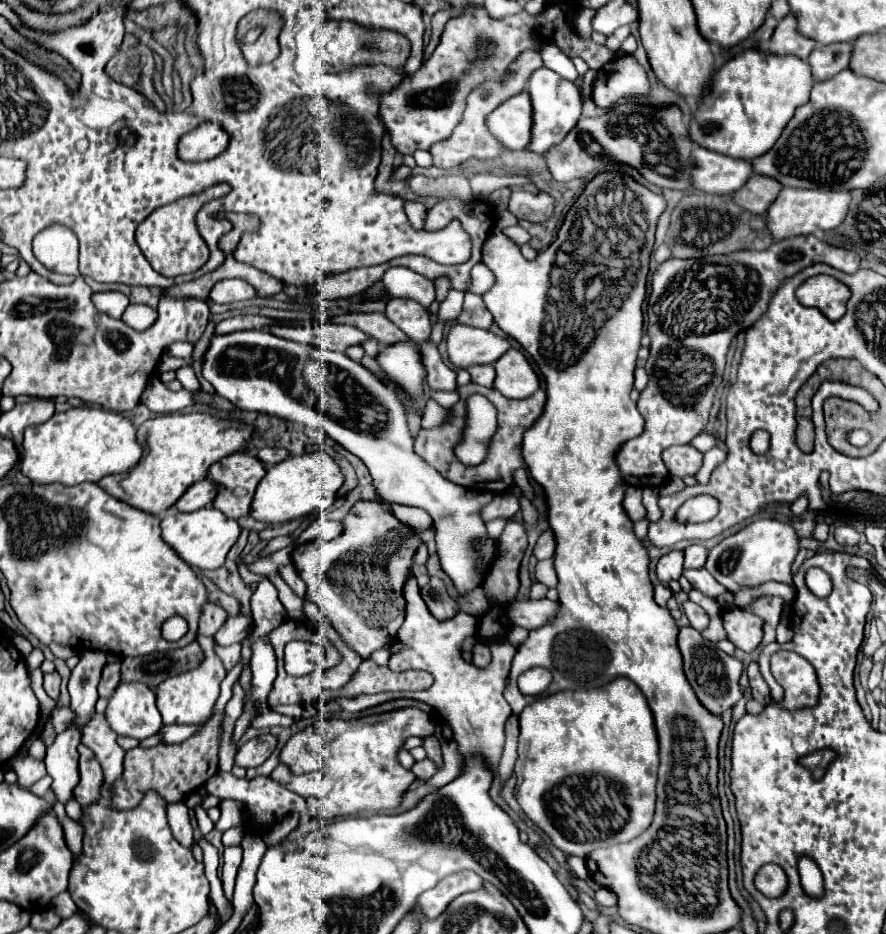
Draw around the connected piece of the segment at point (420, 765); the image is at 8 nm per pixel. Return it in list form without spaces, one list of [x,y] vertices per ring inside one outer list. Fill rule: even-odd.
[[[428,758],[416,762],[411,770],[417,778],[424,780],[429,779],[438,771],[436,765]]]

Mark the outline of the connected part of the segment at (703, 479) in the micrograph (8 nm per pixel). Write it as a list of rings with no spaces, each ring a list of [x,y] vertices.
[[[714,447],[714,449],[710,449],[710,451],[706,451],[704,453],[704,465],[702,465],[702,469],[700,469],[700,473],[696,475],[696,479],[698,479],[698,483],[708,483],[708,479],[710,479],[710,475],[712,475],[712,471],[722,463],[726,459],[726,451],[722,449],[722,447]]]

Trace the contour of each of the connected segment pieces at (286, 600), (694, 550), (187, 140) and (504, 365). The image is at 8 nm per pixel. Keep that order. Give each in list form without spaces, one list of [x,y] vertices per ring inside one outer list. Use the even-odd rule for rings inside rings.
[[[272,573],[268,579],[278,579],[279,581],[279,592],[278,596],[282,604],[284,605],[288,616],[291,618],[301,619],[302,618],[302,605],[303,599],[298,597],[292,589],[285,583],[278,573]]]
[[[690,545],[686,551],[684,551],[684,567],[686,569],[700,569],[704,567],[706,563],[706,557],[708,557],[708,549],[702,547],[702,545]]]
[[[206,121],[180,139],[178,157],[182,161],[214,159],[228,147],[228,141],[228,133],[218,123]]]
[[[516,349],[504,353],[494,363],[494,369],[494,387],[508,399],[526,399],[540,387],[538,375],[530,367],[528,359]]]

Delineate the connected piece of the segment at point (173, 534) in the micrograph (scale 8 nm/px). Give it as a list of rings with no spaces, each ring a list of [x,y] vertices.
[[[210,507],[198,509],[196,513],[180,513],[174,511],[172,515],[164,517],[160,521],[160,529],[162,529],[162,539],[166,545],[170,545],[182,561],[186,561],[190,567],[198,567],[198,569],[218,569],[224,565],[226,553],[232,549],[232,545],[236,543],[238,535],[240,535],[240,525],[236,519],[224,517],[222,511]]]

